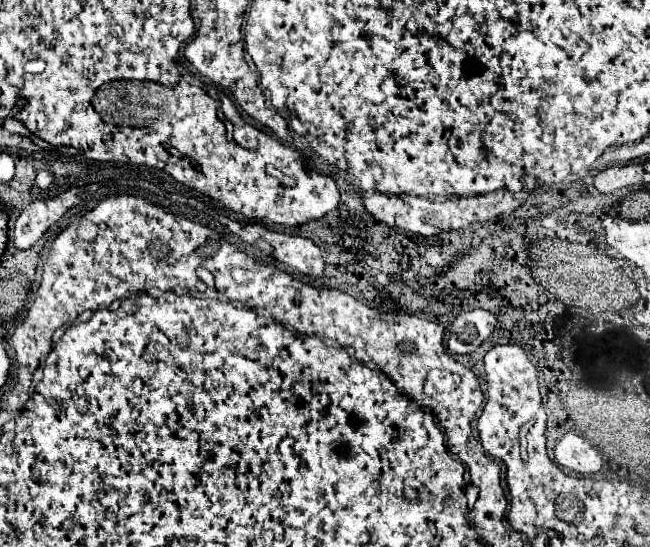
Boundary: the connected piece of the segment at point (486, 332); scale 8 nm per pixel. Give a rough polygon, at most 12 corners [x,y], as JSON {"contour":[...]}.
{"contour":[[475,309],[455,317],[451,353],[473,353],[495,329],[495,315]]}

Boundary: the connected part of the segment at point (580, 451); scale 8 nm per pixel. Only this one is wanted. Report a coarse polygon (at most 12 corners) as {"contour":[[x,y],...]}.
{"contour":[[569,431],[555,445],[555,461],[581,475],[603,467],[601,453]]}

